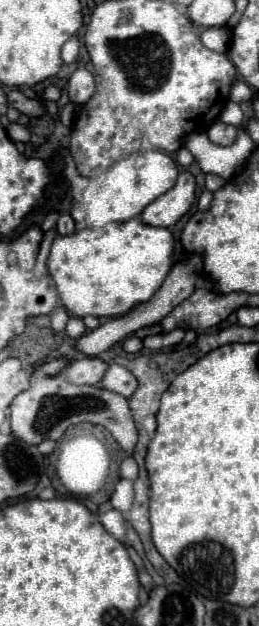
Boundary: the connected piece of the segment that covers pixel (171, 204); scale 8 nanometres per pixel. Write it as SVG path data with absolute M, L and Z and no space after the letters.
M184 171L180 173L176 185L166 191L162 197L154 199L140 215L142 223L152 225L152 227L170 227L174 225L192 205L194 201L194 191L196 183L192 173Z

